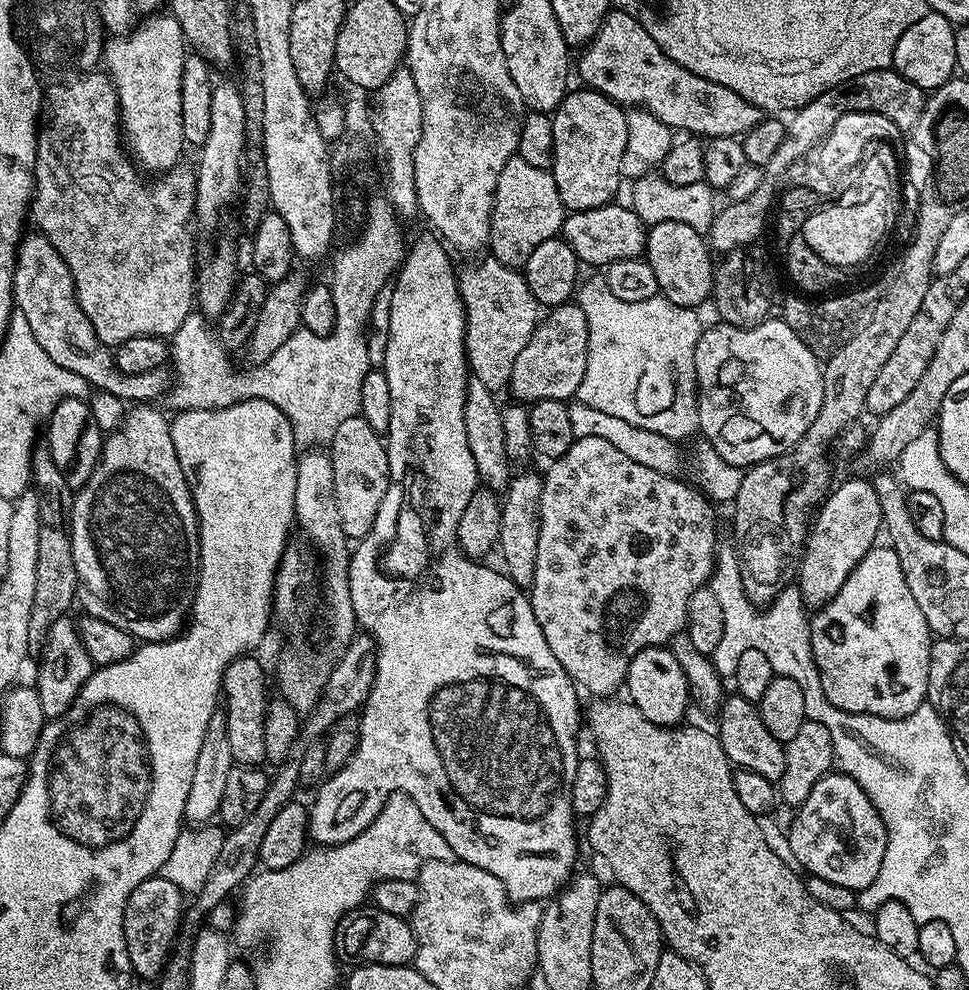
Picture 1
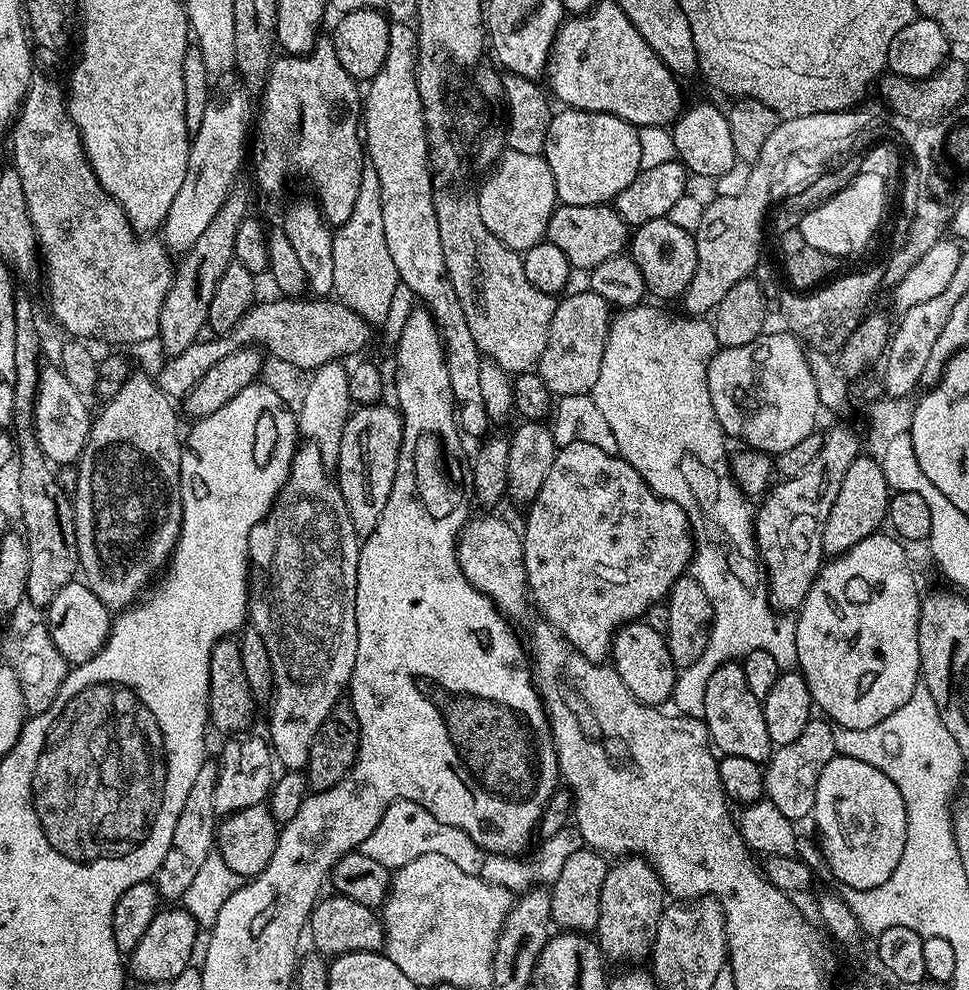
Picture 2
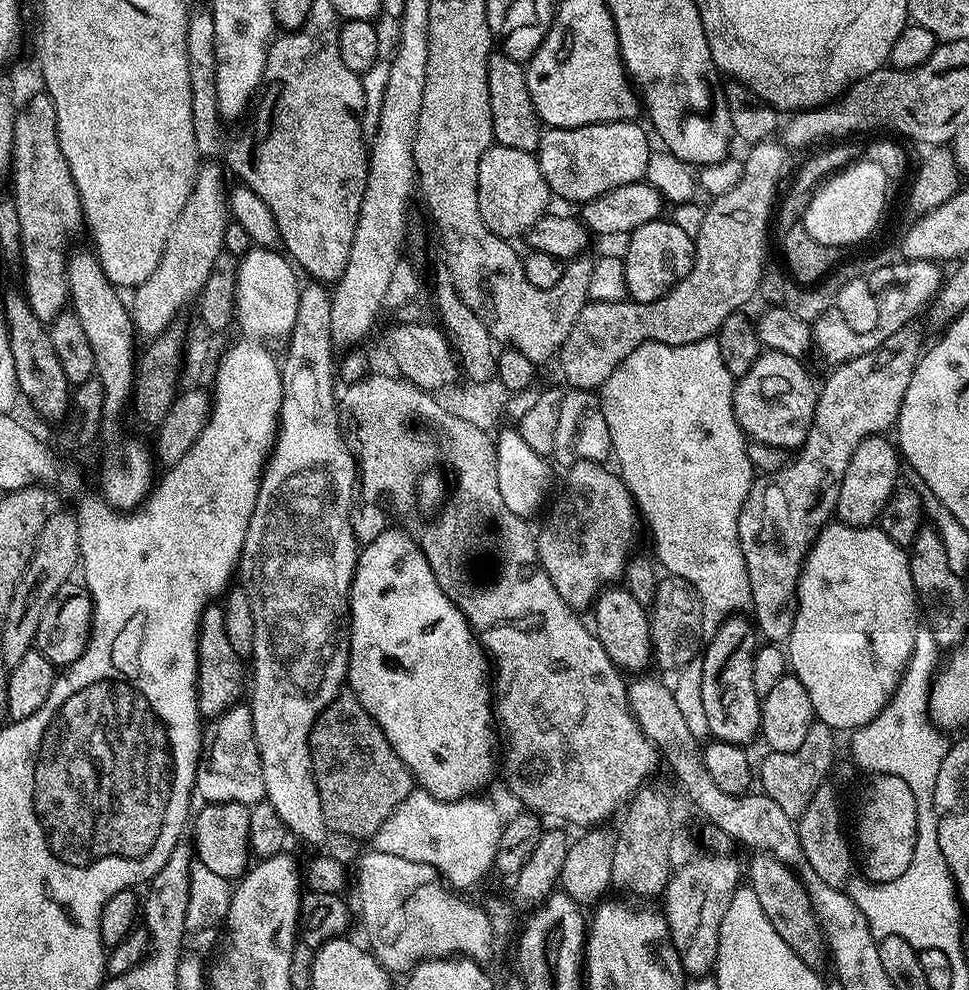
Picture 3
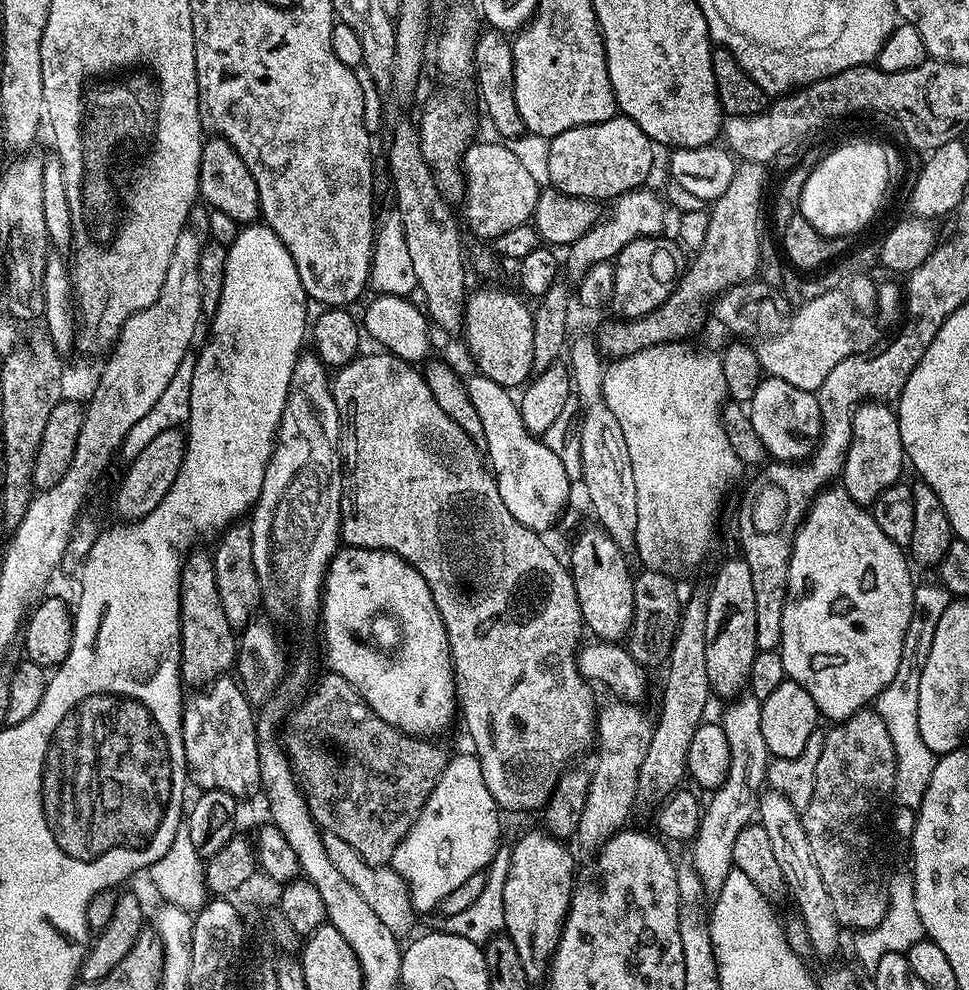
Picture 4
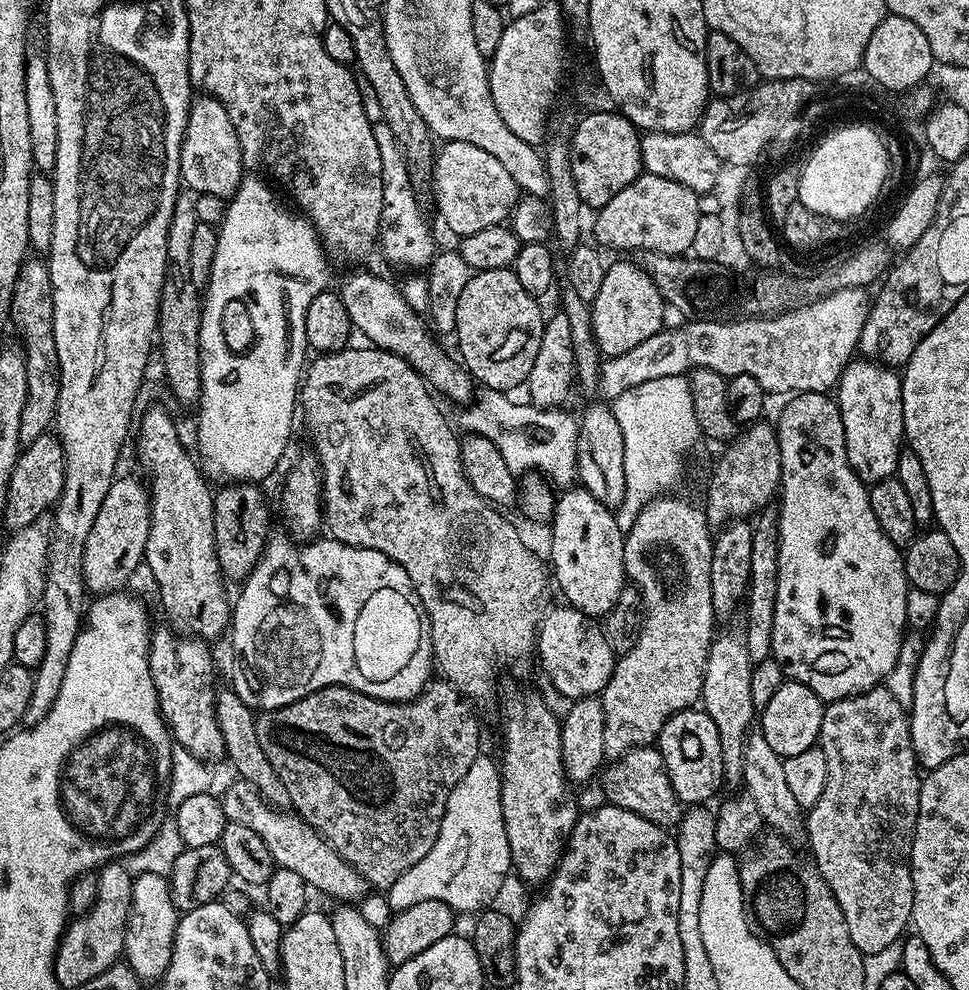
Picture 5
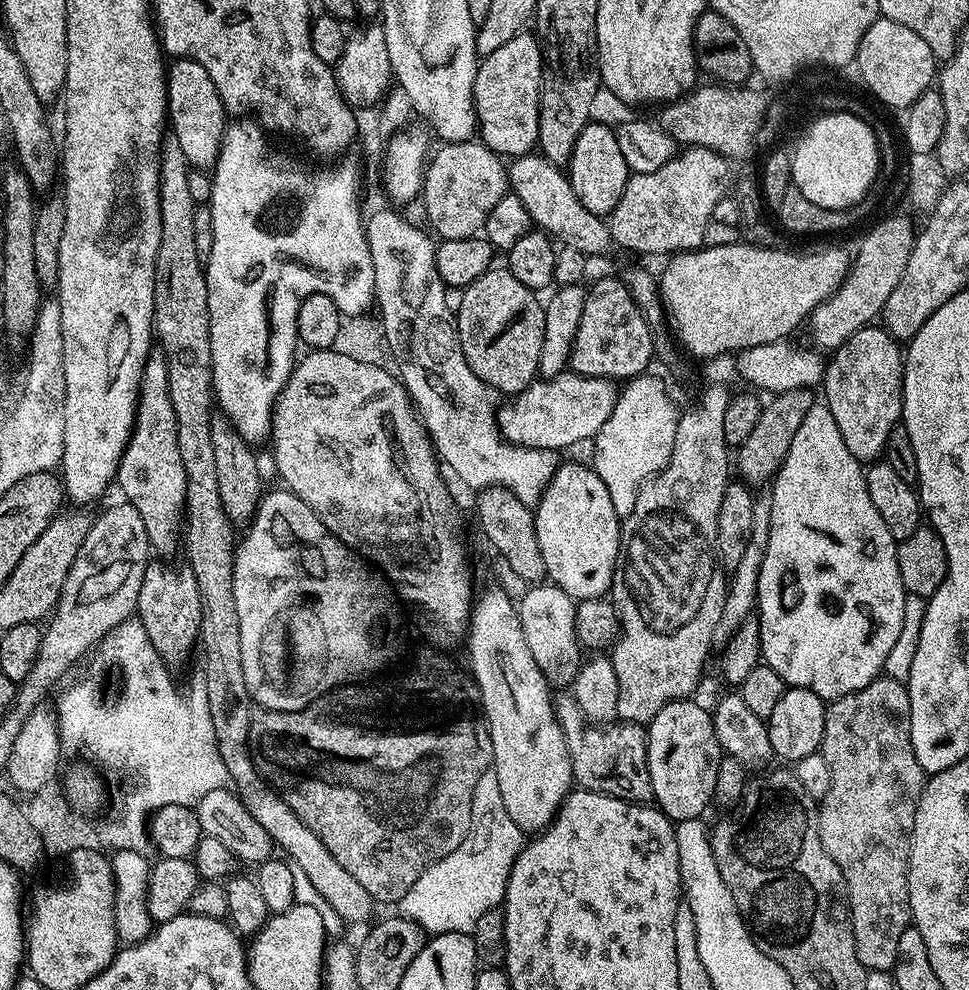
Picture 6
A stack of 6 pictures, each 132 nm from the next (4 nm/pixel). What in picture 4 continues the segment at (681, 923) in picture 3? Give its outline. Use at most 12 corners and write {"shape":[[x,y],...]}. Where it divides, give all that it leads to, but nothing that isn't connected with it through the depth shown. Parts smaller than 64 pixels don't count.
{"shape":[[760,701],[722,717],[730,770],[703,805],[690,856],[708,894],[757,819],[770,757]]}

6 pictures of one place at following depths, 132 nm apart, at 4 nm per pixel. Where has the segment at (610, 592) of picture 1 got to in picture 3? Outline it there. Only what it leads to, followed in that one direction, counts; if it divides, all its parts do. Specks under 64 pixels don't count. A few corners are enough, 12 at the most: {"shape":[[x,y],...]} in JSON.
{"shape":[[567,469],[535,533],[573,610],[625,575],[638,524],[619,475]]}

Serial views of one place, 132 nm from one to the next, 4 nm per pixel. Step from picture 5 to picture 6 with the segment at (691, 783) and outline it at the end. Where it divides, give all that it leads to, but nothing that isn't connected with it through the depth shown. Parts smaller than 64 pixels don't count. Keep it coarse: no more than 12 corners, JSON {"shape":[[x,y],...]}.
{"shape":[[675,700],[646,725],[652,800],[703,817],[722,749],[711,711]]}

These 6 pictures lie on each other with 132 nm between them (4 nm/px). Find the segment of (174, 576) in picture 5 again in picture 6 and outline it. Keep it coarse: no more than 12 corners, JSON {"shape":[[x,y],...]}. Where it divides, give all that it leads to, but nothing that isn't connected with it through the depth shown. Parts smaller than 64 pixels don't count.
{"shape":[[166,358],[142,370],[115,487],[177,551],[186,498]]}

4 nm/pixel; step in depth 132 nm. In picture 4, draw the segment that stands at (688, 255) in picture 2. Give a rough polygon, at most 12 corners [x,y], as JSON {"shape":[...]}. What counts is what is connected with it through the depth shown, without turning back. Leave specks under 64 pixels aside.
{"shape":[[639,236],[614,257],[610,305],[627,321],[663,306],[677,245]]}

